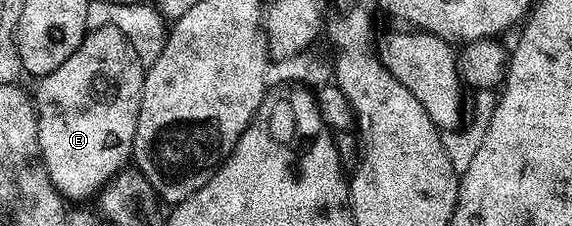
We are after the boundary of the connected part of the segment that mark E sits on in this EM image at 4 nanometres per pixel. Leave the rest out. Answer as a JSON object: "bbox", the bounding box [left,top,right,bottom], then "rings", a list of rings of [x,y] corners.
{"bbox":[34,25,146,199],"rings":[[[103,25],[85,36],[78,51],[74,51],[62,67],[39,78],[37,85],[40,86],[34,89],[34,100],[40,156],[61,197],[71,199],[99,194],[100,188],[132,161],[132,144],[142,103],[145,72],[146,66],[138,59],[138,51],[134,51],[126,35],[114,27]]]}

